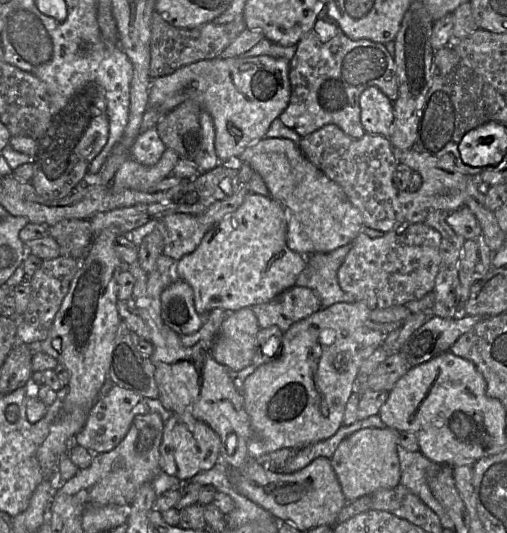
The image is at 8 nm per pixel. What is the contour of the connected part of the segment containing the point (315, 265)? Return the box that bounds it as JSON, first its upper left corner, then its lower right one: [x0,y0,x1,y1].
[295,243,355,309]

